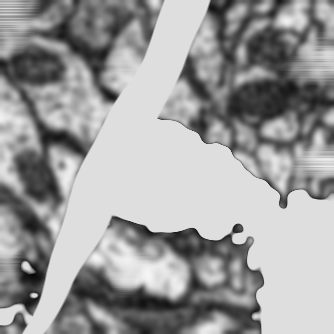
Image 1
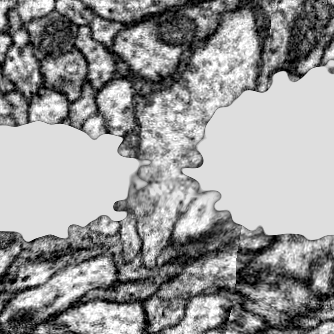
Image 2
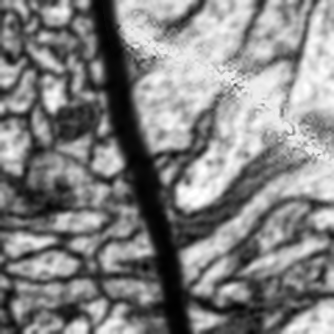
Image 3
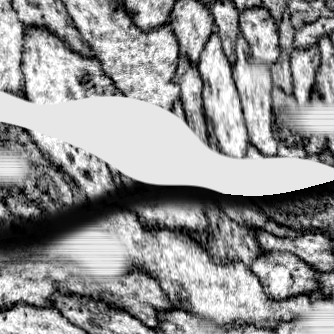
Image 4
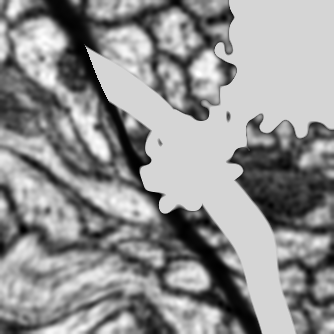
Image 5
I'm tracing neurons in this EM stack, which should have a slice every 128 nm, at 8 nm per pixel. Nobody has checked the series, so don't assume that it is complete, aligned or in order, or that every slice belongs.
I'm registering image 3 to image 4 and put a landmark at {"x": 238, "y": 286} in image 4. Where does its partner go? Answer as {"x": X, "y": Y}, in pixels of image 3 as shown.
{"x": 109, "y": 274}

